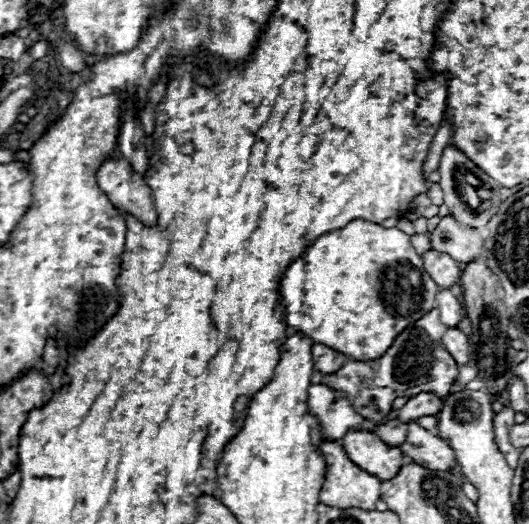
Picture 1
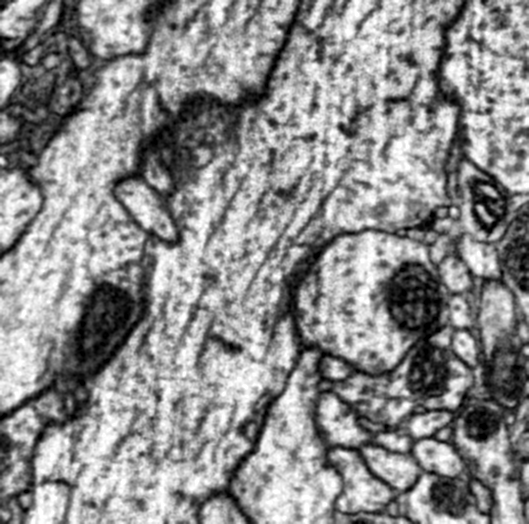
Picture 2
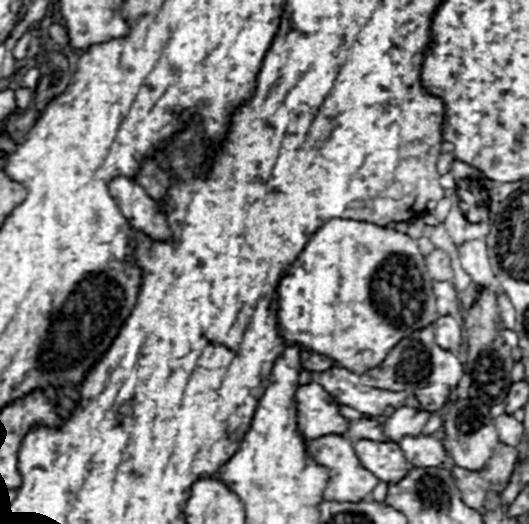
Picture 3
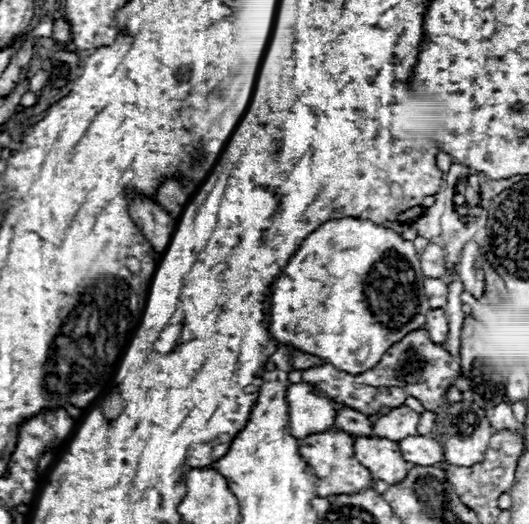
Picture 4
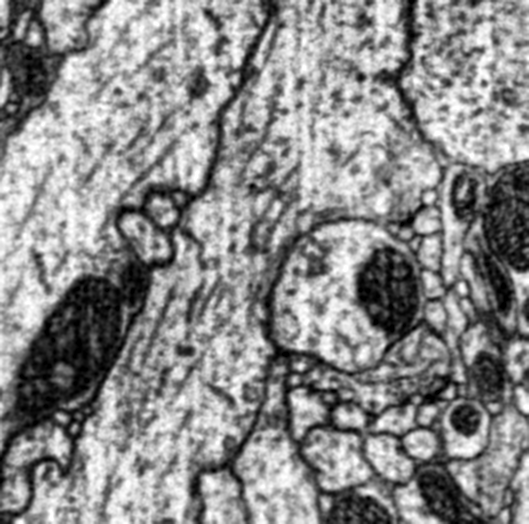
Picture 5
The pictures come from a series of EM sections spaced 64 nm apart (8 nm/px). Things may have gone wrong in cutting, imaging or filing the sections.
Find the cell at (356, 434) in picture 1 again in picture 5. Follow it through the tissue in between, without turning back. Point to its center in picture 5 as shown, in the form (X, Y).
(385, 454)

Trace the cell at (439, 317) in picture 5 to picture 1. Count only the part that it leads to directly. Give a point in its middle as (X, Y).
(455, 341)

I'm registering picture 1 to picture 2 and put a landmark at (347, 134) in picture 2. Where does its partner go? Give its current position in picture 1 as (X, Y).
(333, 126)

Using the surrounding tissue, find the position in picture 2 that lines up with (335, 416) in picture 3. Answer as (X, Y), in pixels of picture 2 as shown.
(349, 424)

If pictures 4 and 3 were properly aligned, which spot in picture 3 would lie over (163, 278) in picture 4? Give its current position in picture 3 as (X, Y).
(173, 283)

